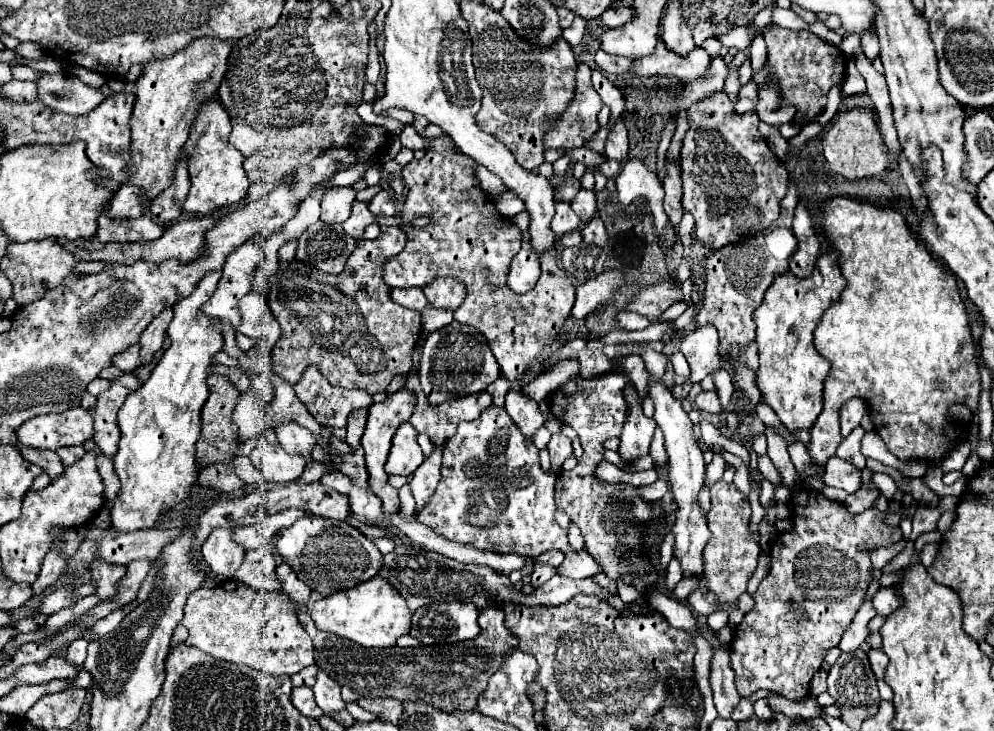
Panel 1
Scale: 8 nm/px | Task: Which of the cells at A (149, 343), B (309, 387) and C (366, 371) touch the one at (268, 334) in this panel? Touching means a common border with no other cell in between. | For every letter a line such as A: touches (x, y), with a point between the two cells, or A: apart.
A: apart
B: apart
C: touches (275, 318)

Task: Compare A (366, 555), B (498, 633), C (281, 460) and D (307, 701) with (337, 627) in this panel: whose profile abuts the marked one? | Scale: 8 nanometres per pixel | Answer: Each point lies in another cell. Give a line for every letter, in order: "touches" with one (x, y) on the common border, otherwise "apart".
A: touches (351, 587)
B: touches (343, 637)
C: apart
D: apart

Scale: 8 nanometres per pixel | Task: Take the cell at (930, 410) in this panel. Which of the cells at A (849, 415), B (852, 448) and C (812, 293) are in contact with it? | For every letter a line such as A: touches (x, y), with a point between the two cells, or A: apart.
A: touches (841, 407)
B: touches (838, 446)
C: touches (815, 329)

